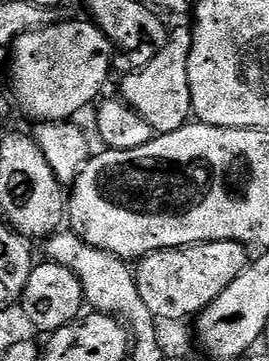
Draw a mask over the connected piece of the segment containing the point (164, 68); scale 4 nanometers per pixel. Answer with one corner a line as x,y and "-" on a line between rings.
183,25
170,30
167,45
158,50
155,58
144,69
131,73
123,81
123,93
128,105
155,128
156,134
172,133
192,120
191,92
189,91
189,63
195,38
192,30

